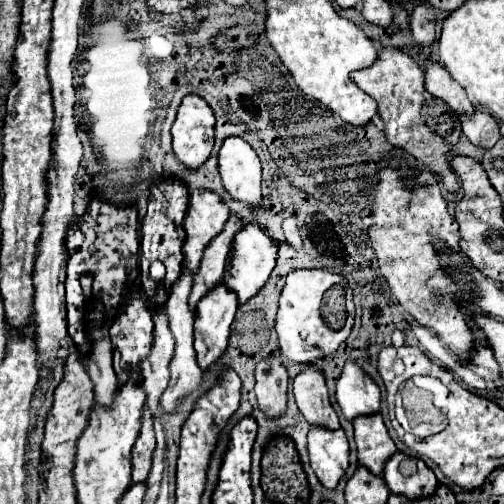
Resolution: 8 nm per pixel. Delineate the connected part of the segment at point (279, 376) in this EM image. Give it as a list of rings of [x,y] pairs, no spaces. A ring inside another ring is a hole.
[[[262,360],[256,366],[256,402],[268,418],[280,418],[286,410],[288,372],[280,360]]]

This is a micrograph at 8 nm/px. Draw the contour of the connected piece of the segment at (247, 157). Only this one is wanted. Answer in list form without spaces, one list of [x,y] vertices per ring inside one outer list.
[[[230,136],[224,140],[218,152],[218,170],[222,176],[224,190],[242,204],[250,204],[252,210],[262,206],[260,192],[260,160],[248,142]]]

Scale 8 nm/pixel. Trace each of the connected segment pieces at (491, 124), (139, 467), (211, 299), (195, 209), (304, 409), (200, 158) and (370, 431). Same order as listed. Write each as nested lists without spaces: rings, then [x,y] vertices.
[[[474,112],[470,118],[462,116],[460,122],[462,122],[462,132],[466,134],[466,138],[480,148],[492,148],[496,140],[500,138],[498,122],[488,114]]]
[[[144,408],[140,436],[132,448],[132,480],[134,482],[138,482],[138,484],[146,482],[154,448],[156,448],[156,438],[154,438],[154,430],[152,430],[152,414]]]
[[[222,284],[198,302],[194,320],[194,348],[198,366],[204,372],[208,372],[208,368],[226,352],[236,308],[236,294],[232,294],[232,290],[224,290]]]
[[[192,190],[188,200],[188,210],[184,216],[184,266],[188,272],[196,274],[200,268],[200,258],[214,236],[220,234],[230,210],[222,200],[210,190]]]
[[[306,368],[294,380],[294,398],[302,416],[310,426],[322,426],[328,430],[338,430],[338,416],[328,400],[328,388],[324,376],[316,368]]]
[[[202,98],[182,100],[172,126],[172,144],[176,160],[192,172],[208,160],[214,146],[214,114]]]
[[[372,414],[372,418],[356,418],[352,424],[358,446],[358,464],[368,468],[374,476],[382,476],[384,464],[396,454],[396,444],[388,436],[382,416]]]

